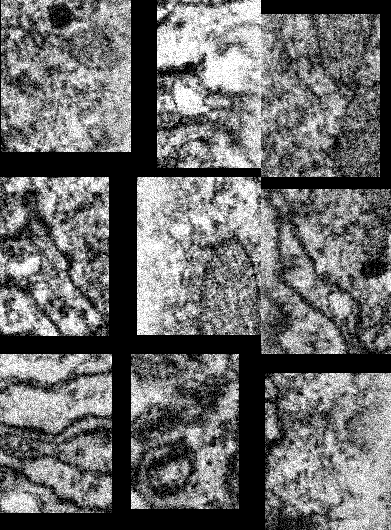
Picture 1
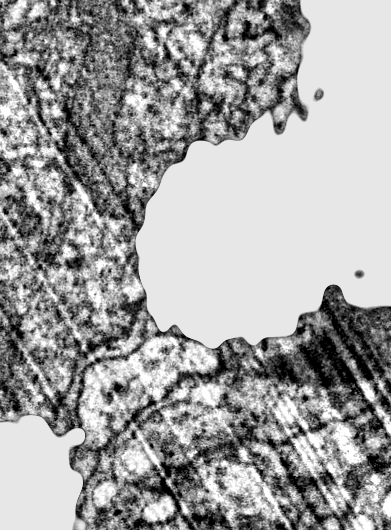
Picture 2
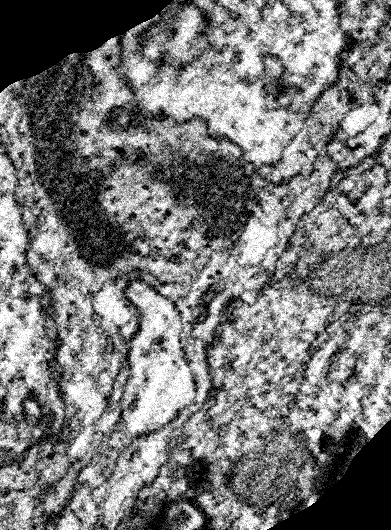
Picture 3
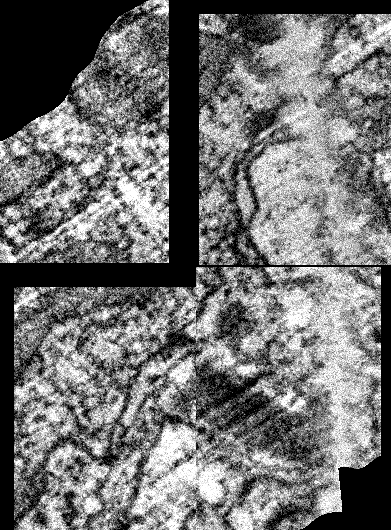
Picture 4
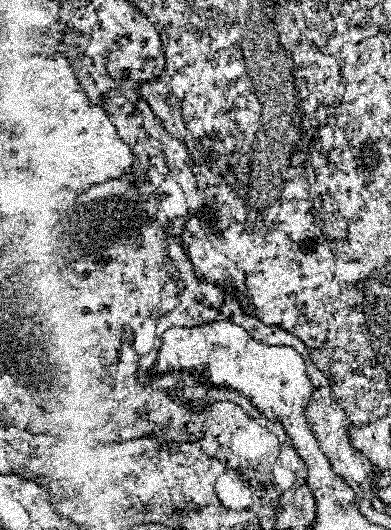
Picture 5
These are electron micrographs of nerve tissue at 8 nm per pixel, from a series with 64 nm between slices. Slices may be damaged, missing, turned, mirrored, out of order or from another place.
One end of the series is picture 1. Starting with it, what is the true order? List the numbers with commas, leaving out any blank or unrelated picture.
1, 4, 5, 2, 3

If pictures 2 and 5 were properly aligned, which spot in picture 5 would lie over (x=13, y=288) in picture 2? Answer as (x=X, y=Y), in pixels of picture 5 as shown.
(x=371, y=267)

